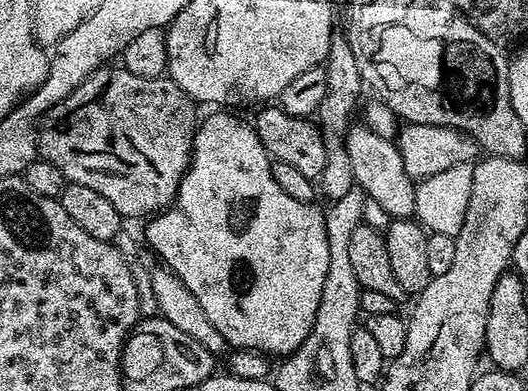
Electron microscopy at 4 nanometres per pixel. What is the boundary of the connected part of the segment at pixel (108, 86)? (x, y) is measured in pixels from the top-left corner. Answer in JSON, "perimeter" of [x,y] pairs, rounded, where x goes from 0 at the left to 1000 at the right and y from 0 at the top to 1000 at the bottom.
{"perimeter":[[[197,171],[170,187],[123,256],[110,258],[98,279],[81,292],[78,327],[70,340],[70,391],[80,409],[100,417],[100,427],[108,427],[108,437],[116,437],[116,448],[123,448],[129,468],[159,473],[176,488],[184,488],[184,499],[195,501],[197,509],[206,509],[206,519],[214,519],[214,529],[222,529],[222,540],[235,560],[248,560],[248,555],[278,560],[314,535],[330,514],[343,458],[354,445],[354,427],[362,419],[362,379],[369,363],[369,332],[373,327],[369,279],[373,279],[373,269],[358,243],[350,243],[350,233],[343,233],[343,223],[335,223],[331,207],[326,207],[314,192],[305,197],[269,197],[267,192],[252,192],[231,171],[210,174],[218,171]]]}

